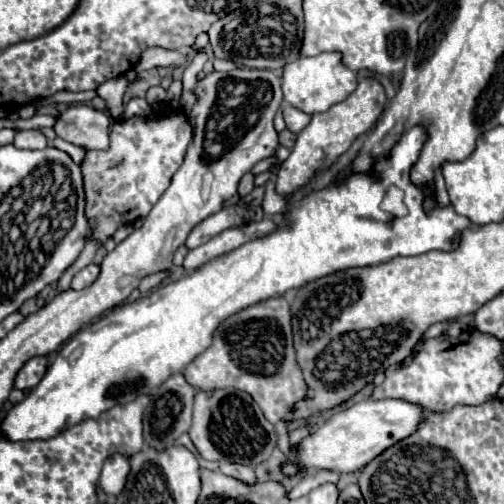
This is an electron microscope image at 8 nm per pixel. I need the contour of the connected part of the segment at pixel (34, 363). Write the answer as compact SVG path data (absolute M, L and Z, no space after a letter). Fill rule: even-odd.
M31 357L15 377L15 389L33 389L47 371L47 357Z

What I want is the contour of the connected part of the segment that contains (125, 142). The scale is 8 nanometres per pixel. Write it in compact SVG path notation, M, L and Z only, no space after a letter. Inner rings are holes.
M173 109L157 119L123 117L113 121L109 131L109 147L105 151L85 149L81 173L91 239L105 245L119 225L131 225L151 211L169 187L175 171L181 167L191 137L193 129L189 125L189 115Z

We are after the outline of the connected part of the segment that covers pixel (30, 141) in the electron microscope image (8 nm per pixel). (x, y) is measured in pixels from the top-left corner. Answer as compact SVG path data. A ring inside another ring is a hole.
M29 129L29 131L17 131L15 133L15 147L19 149L43 149L47 147L47 137L41 129Z

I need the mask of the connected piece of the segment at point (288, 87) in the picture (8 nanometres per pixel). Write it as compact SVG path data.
M319 53L315 57L301 57L289 63L283 69L283 99L285 103L301 109L303 113L315 115L327 111L331 105L343 101L357 87L355 71L347 69L341 61L341 55L335 53Z

